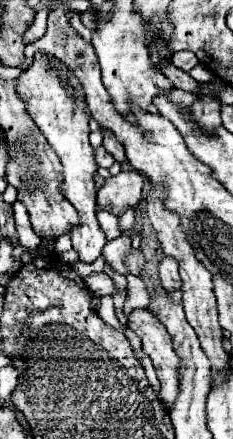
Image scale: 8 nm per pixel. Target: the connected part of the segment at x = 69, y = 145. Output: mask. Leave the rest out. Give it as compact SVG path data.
M36 52L32 66L18 78L18 92L24 96L28 104L28 112L40 132L46 136L50 146L56 150L58 158L64 166L64 182L62 192L66 200L78 210L82 224L72 230L72 248L78 252L80 262L92 264L98 256L101 256L102 248L106 244L106 236L96 220L96 186L94 186L94 174L98 170L94 162L94 148L88 142L88 120L90 114L86 112L84 104L84 92L68 92L70 86L70 72L66 68L60 68L58 58L52 58L46 52Z

